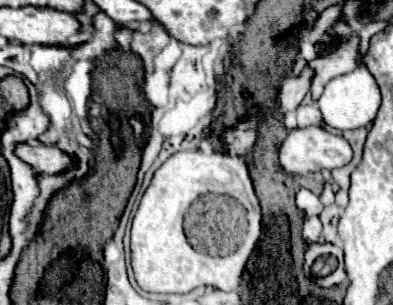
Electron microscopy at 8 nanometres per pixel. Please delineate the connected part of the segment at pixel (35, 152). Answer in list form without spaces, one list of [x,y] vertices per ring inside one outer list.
[[[23,144],[17,148],[17,156],[23,158],[25,162],[29,162],[39,174],[63,174],[75,164],[75,158],[71,158],[63,150],[51,148],[51,146],[39,148],[39,146]]]

